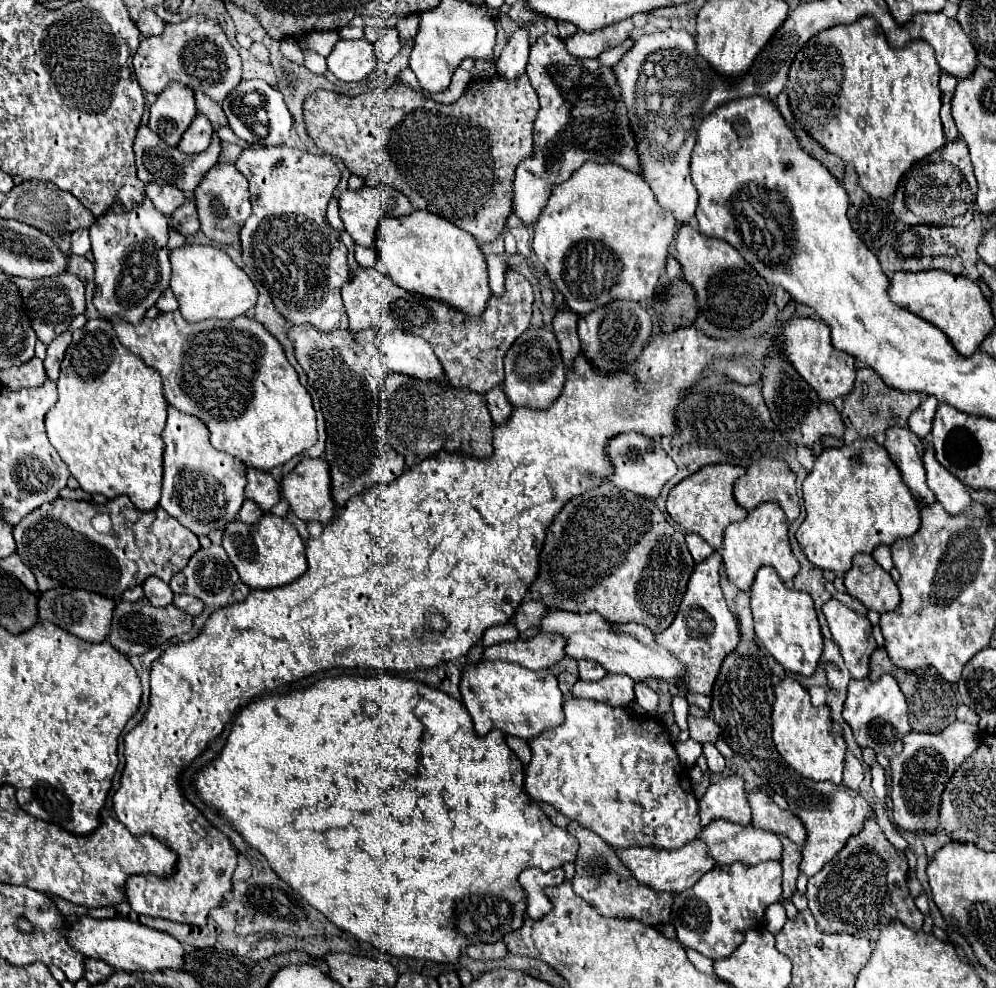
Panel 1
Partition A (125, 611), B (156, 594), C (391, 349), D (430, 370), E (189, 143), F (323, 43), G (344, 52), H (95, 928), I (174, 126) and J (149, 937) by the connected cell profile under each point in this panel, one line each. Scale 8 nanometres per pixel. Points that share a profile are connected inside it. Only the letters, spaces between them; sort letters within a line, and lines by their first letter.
A
B
C D
E
F
G
H J
I

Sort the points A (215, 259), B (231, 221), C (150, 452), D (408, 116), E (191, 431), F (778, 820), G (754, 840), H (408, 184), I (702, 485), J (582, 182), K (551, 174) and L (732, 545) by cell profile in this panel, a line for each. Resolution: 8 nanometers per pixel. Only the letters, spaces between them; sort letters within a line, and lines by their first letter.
A
B
C
D H
E
F
G
I
J
K
L

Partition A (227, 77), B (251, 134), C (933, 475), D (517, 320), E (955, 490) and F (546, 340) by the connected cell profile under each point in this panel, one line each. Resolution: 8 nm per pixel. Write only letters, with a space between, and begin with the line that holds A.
A
B
C E
D
F

